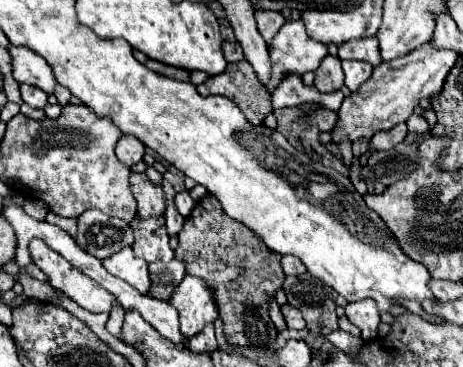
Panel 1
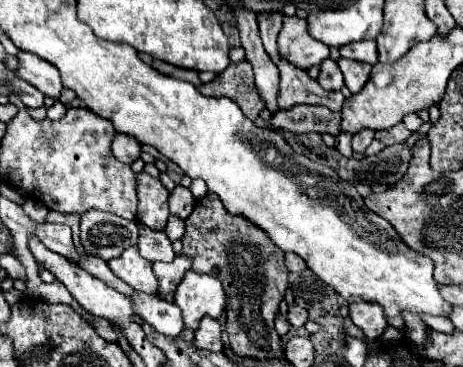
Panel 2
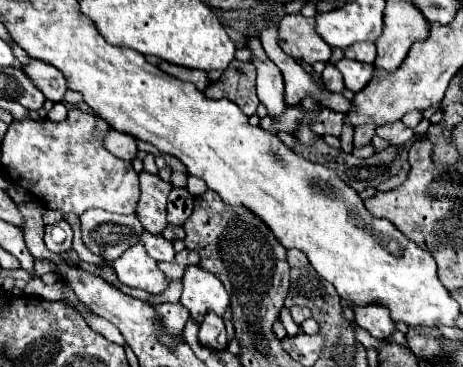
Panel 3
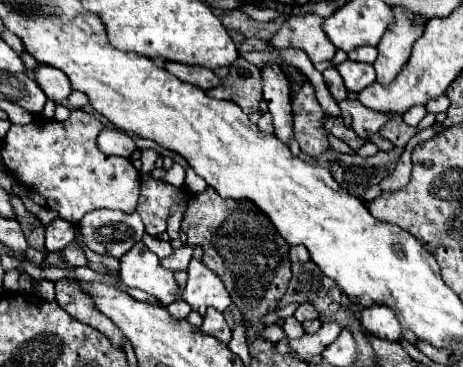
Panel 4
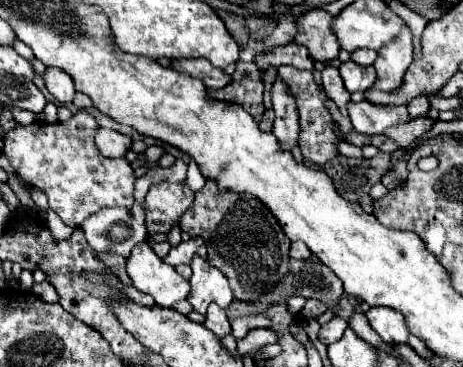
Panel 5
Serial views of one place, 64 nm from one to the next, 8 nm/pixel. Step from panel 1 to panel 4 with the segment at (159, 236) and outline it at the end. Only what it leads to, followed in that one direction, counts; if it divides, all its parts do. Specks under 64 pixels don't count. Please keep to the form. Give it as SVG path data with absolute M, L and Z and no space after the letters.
M144 234L144 238L142 238L142 242L158 256L158 258L166 258L166 256L170 256L172 254L172 246L170 246L170 242L164 242L164 240L158 240L158 238L154 238L154 236L150 236L150 234Z

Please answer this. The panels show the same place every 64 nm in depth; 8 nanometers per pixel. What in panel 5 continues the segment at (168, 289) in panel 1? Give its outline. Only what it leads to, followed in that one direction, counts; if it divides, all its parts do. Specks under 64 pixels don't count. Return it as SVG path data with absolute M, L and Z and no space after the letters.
M202 236L192 238L192 240L188 240L188 242L180 242L178 246L174 246L174 248L168 252L168 256L166 256L164 260L166 260L168 264L172 264L172 266L190 264L190 262L192 262L192 256L196 254L196 250L198 250L202 244L204 244Z

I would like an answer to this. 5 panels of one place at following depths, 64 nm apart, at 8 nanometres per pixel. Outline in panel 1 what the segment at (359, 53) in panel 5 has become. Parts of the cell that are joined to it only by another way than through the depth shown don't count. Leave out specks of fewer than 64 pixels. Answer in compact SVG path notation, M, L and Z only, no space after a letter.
M376 38L348 40L348 44L342 44L338 48L338 56L342 60L364 60L364 62L370 62L372 66L378 66L382 62Z

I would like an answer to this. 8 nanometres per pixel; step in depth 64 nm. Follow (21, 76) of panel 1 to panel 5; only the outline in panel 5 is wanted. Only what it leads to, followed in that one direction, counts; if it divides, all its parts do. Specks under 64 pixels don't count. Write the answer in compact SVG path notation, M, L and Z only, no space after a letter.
M48 68L44 74L44 82L48 86L48 92L62 104L70 104L76 96L76 88L72 84L72 78L58 68Z

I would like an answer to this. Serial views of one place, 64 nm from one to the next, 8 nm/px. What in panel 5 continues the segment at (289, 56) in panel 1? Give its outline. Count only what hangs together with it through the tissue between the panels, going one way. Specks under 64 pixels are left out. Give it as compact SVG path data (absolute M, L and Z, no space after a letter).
M320 8L304 12L298 18L298 36L294 42L304 44L314 60L328 62L338 58L340 44L332 32L332 20L334 16Z

